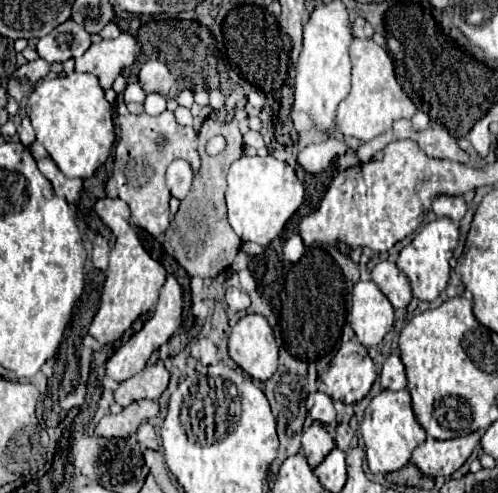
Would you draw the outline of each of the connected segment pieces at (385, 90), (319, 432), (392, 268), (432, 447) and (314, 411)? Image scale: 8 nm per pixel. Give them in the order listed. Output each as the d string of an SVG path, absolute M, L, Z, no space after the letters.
M354 39L350 45L352 57L352 89L348 97L336 109L336 127L344 137L356 137L360 141L370 141L376 135L390 129L396 119L412 119L416 105L408 99L396 81L392 59L386 49L376 45L372 39Z
M314 421L312 427L306 429L302 435L302 451L308 459L308 465L316 467L332 449L334 449L332 435L324 429L324 425Z
M380 261L370 271L372 281L380 287L380 291L390 299L390 303L398 307L406 307L412 299L412 289L406 279L406 275L392 263L392 261Z
M470 433L456 439L438 441L428 437L422 445L414 449L414 465L428 477L450 477L458 471L464 461L470 457L474 447L480 441L480 433Z
M316 393L314 405L308 409L310 417L316 421L322 421L324 425L334 425L336 423L336 411L332 405L332 399L326 393Z

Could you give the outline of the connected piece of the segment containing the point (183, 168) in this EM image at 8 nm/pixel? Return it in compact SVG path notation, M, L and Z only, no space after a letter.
M174 159L166 173L168 189L176 199L184 199L192 185L192 169L184 159Z

